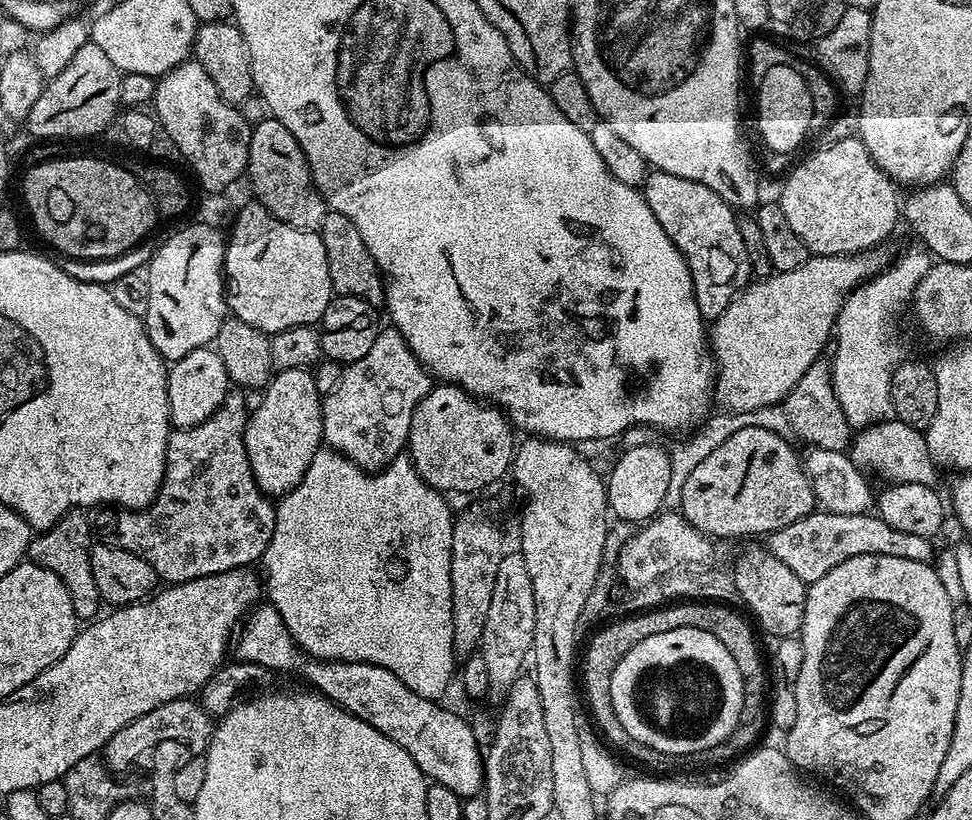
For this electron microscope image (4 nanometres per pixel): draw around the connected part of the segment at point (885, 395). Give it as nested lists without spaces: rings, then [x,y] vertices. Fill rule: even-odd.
[[[916,248],[902,253],[883,272],[858,285],[844,299],[842,310],[836,316],[833,350],[835,344],[836,348],[834,358],[830,360],[832,382],[838,402],[853,429],[861,430],[895,419],[892,374],[901,363],[902,348],[900,344],[890,342],[888,336],[892,336],[892,320],[901,323],[903,312],[911,305],[912,291],[934,263],[927,251]]]

